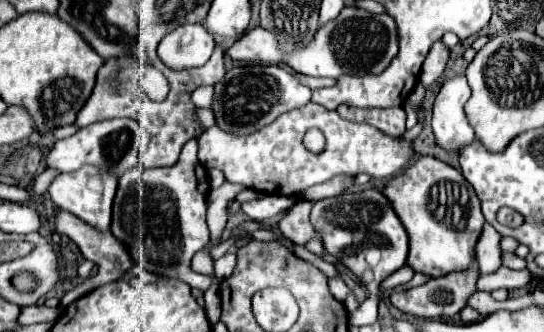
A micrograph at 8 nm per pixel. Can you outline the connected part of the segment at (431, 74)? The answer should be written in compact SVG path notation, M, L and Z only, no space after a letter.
M441 39L431 47L429 55L425 57L423 69L421 69L421 81L425 87L435 83L443 75L447 61L449 61L449 53L451 53L451 49Z

